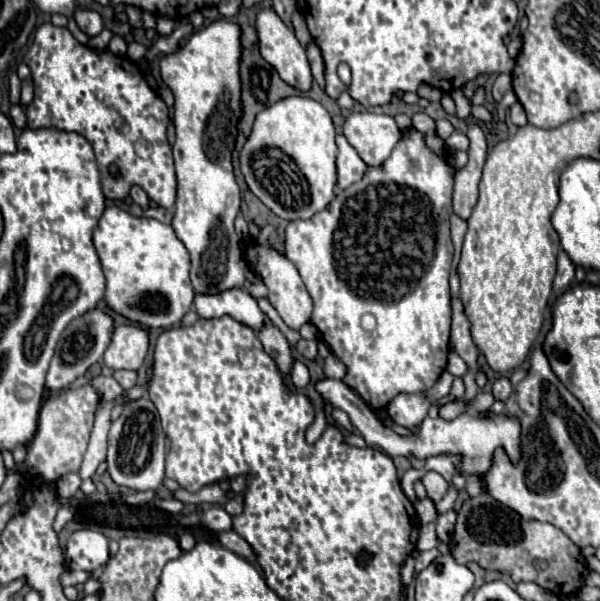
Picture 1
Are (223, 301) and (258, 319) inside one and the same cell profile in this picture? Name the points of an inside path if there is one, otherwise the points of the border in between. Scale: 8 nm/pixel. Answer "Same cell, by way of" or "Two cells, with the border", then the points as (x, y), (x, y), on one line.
Same cell, by way of (241, 307)

